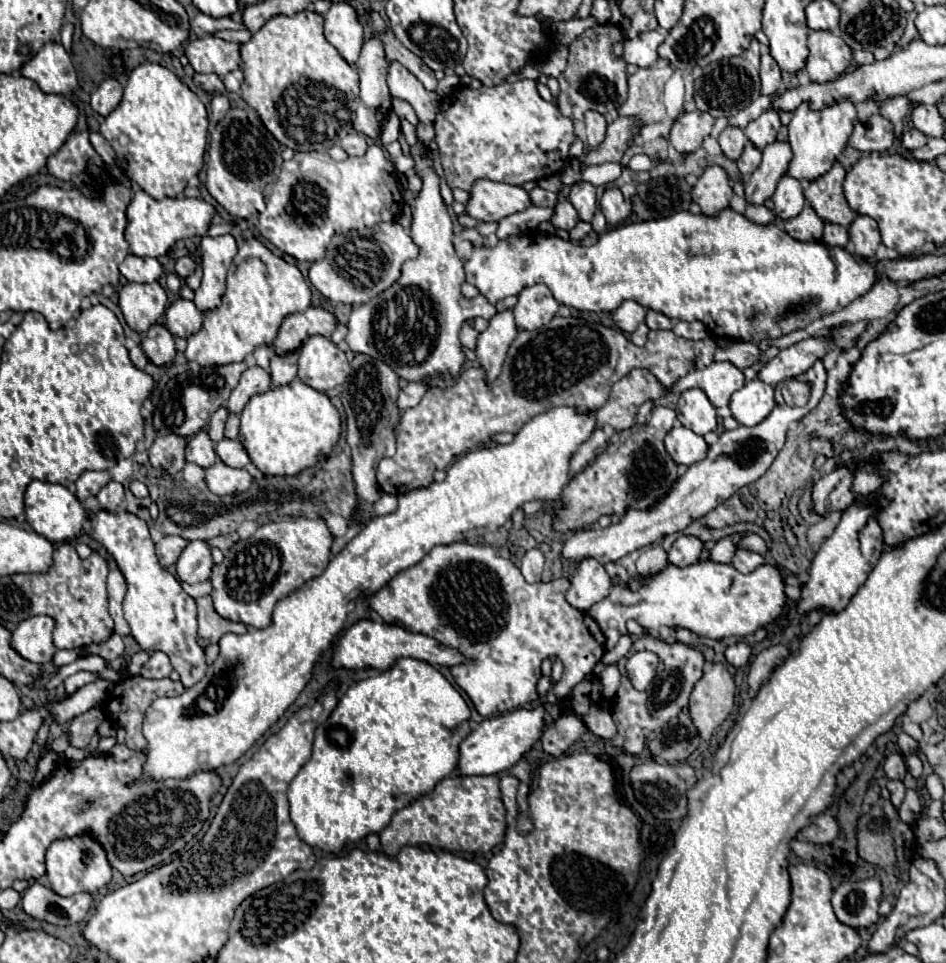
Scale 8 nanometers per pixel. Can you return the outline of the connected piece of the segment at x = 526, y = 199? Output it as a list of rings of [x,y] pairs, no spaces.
[[[477,181],[471,189],[467,213],[479,221],[499,221],[513,213],[525,211],[531,205],[529,191],[523,187],[495,181]]]

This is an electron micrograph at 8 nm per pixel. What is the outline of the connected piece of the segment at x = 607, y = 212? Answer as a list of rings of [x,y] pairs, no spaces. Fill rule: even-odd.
[[[609,187],[601,197],[601,211],[609,225],[617,225],[631,215],[631,201],[617,187]]]

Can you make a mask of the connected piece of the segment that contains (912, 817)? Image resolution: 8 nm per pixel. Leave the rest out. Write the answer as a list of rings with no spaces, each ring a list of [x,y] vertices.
[[[907,789],[907,795],[905,795],[905,801],[901,803],[899,807],[899,817],[901,821],[905,823],[915,823],[921,815],[921,799],[917,795],[917,791],[913,789]]]

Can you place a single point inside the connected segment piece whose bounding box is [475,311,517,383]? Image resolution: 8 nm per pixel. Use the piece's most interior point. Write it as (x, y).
(492, 345)

